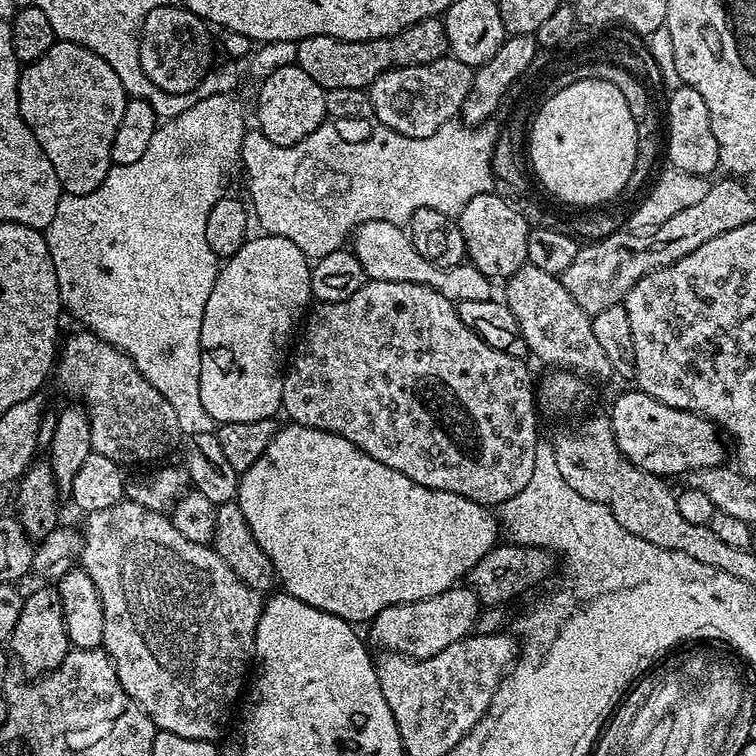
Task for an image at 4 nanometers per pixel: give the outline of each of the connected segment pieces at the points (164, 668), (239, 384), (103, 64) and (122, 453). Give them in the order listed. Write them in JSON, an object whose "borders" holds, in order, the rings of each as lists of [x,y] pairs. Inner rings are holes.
{"borders":[[[[125,498],[119,504],[110,506],[106,510],[87,513],[85,520],[88,521],[84,524],[84,532],[82,531],[82,543],[78,549],[78,564],[90,576],[90,582],[94,582],[94,586],[102,598],[102,614],[104,615],[102,648],[112,659],[113,666],[116,667],[118,682],[122,686],[122,690],[126,690],[126,694],[130,694],[130,698],[134,698],[134,702],[138,706],[142,706],[144,713],[155,722],[159,731],[182,734],[182,738],[219,741],[222,733],[229,727],[234,716],[234,709],[246,688],[244,675],[248,672],[248,659],[252,660],[254,656],[256,626],[262,607],[261,593],[250,590],[250,586],[246,586],[246,582],[242,582],[242,578],[238,578],[238,574],[234,574],[226,566],[226,562],[222,562],[222,558],[218,558],[218,554],[211,546],[195,544],[190,542],[190,538],[182,538],[182,534],[178,534],[178,530],[164,512],[155,512]]],[[[267,234],[253,235],[244,241],[233,256],[223,261],[222,267],[216,273],[214,290],[210,290],[210,298],[206,298],[200,343],[202,406],[206,406],[206,414],[210,414],[210,418],[217,425],[271,420],[277,415],[275,412],[281,411],[286,357],[294,340],[292,327],[301,323],[309,307],[308,300],[313,299],[312,267],[308,257],[302,254],[302,250],[298,250],[298,246],[294,246],[294,242]]],[[[61,40],[50,46],[50,50],[42,54],[42,58],[21,71],[18,98],[20,117],[24,119],[26,126],[30,126],[34,138],[38,138],[38,146],[42,146],[46,158],[50,158],[50,166],[54,166],[54,174],[58,174],[61,189],[69,196],[81,196],[94,191],[113,165],[114,134],[118,134],[122,110],[126,110],[130,99],[118,74],[110,70],[110,62],[82,46],[71,44],[69,40]]],[[[79,330],[68,341],[61,343],[58,348],[58,359],[54,364],[54,380],[61,384],[72,396],[77,396],[79,403],[88,413],[90,422],[90,442],[92,451],[113,460],[115,464],[148,464],[151,460],[160,460],[172,451],[177,451],[178,441],[182,433],[178,426],[178,418],[170,407],[170,402],[146,382],[144,375],[134,366],[134,362],[120,352],[112,344],[107,344],[101,336],[91,330]]]]}

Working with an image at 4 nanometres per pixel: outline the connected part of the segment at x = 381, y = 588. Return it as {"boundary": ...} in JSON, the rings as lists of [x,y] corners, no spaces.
{"boundary":[[[291,422],[285,425],[285,428],[284,425],[277,427],[274,438],[266,446],[264,455],[239,477],[235,503],[239,504],[242,518],[250,526],[250,534],[254,534],[254,542],[262,546],[262,550],[274,564],[279,583],[289,596],[349,622],[357,622],[356,620],[368,622],[373,616],[386,610],[386,606],[394,606],[402,602],[418,602],[448,591],[457,582],[463,581],[476,563],[489,550],[496,547],[498,520],[493,513],[492,516],[488,513],[491,511],[485,505],[474,502],[470,498],[462,498],[458,494],[450,494],[446,490],[430,490],[426,486],[418,486],[418,482],[410,482],[406,474],[398,474],[398,470],[390,470],[390,466],[382,466],[382,462],[370,458],[370,454],[354,446],[354,442],[346,442],[346,438],[338,434]]]}

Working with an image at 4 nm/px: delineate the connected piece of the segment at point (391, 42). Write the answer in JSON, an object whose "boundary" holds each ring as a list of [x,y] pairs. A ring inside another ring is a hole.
{"boundary":[[[431,16],[406,30],[386,38],[373,40],[339,40],[333,36],[311,36],[296,41],[296,65],[318,86],[325,90],[330,88],[367,89],[382,74],[395,68],[406,66],[422,66],[426,62],[434,62],[438,58],[449,55],[446,26],[443,19]]]}

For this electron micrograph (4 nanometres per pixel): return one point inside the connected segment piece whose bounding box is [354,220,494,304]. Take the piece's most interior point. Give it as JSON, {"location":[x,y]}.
{"location":[386,252]}

